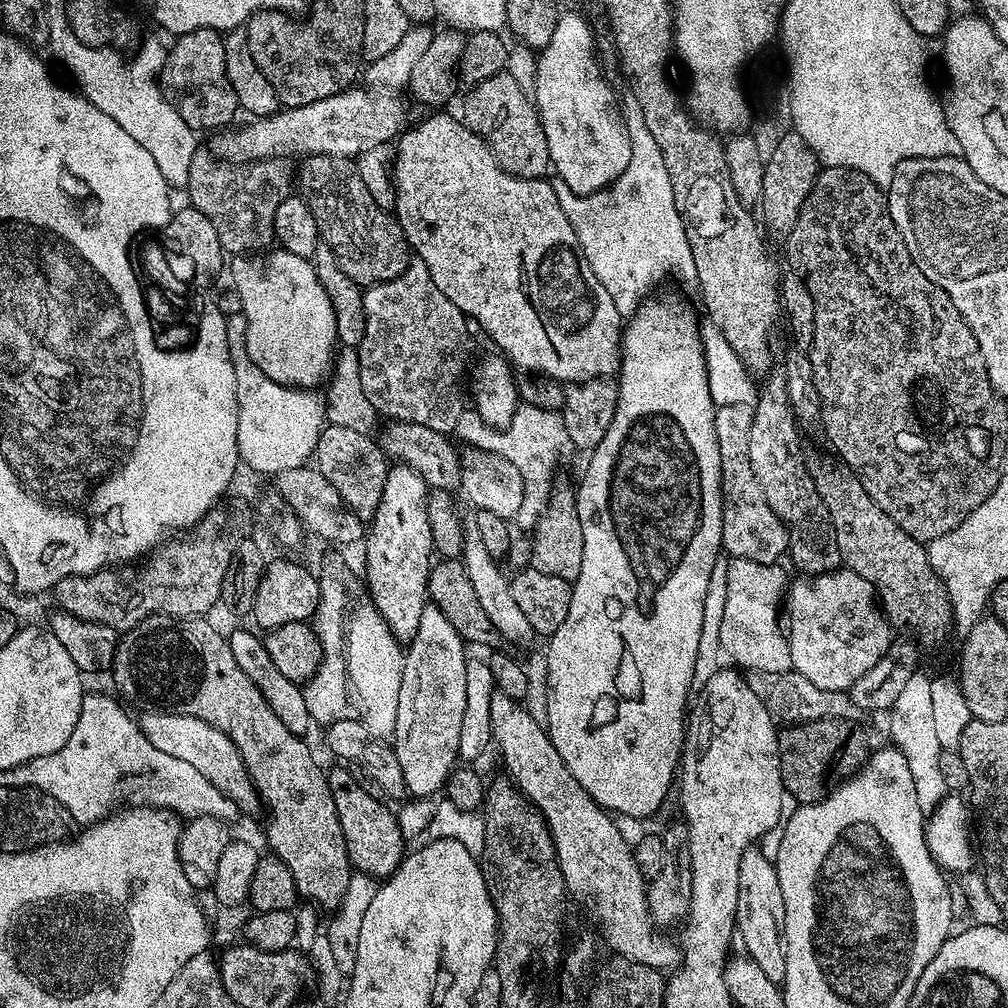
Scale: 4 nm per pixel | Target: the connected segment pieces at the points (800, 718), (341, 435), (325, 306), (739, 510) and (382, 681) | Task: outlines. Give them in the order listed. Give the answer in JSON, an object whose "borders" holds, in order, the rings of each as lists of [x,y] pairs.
{"borders":[[[[795,670],[780,673],[749,671],[746,679],[758,702],[766,706],[770,718],[780,726],[805,724],[826,718],[860,722],[866,716],[848,692],[821,690],[818,686],[814,686],[814,682],[810,682],[810,678],[802,678],[802,674],[798,674]]],[[[329,423],[320,432],[314,464],[326,478],[326,482],[330,482],[334,490],[338,490],[342,502],[349,510],[358,514],[360,520],[371,521],[378,510],[378,502],[382,502],[382,486],[386,486],[386,474],[390,467],[390,461],[379,443],[369,434]]],[[[283,250],[272,251],[236,254],[230,260],[233,284],[231,287],[240,297],[246,318],[246,350],[254,366],[258,366],[258,370],[262,370],[266,378],[279,384],[287,384],[290,388],[312,390],[317,387],[316,383],[320,379],[324,380],[333,370],[334,349],[338,344],[334,308],[322,282],[318,282],[316,268],[309,257],[290,254]]],[[[753,405],[719,406],[714,418],[714,434],[720,447],[722,462],[722,548],[729,557],[749,559],[752,562],[775,564],[788,550],[788,527],[770,510],[770,502],[754,478],[750,466],[750,422]]],[[[328,568],[318,576],[320,582],[320,609],[314,617],[316,636],[324,651],[318,670],[303,685],[306,706],[317,725],[327,726],[339,720],[353,720],[363,724],[371,735],[388,738],[395,733],[398,718],[398,690],[402,686],[402,666],[405,649],[392,635],[386,622],[371,604],[356,602],[352,576],[340,568]]]]}

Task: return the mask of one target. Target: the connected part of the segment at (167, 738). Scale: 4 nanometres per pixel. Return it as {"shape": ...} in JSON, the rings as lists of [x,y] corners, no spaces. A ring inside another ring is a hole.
{"shape":[[[144,710],[138,716],[138,723],[146,739],[162,754],[170,754],[170,758],[182,758],[182,762],[190,762],[194,770],[206,777],[219,792],[236,803],[241,813],[252,812],[261,807],[260,795],[248,776],[242,754],[238,746],[229,736],[222,734],[210,722],[202,722],[202,718],[190,718],[173,712]]]}

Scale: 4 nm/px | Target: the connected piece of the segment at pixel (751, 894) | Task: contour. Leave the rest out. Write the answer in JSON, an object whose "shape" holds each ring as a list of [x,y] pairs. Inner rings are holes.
{"shape":[[[759,847],[748,848],[738,862],[738,910],[735,935],[744,943],[743,951],[748,959],[775,984],[783,985],[786,978],[786,950],[784,949],[784,919],[786,902],[782,898],[782,886],[773,861],[760,852]]]}

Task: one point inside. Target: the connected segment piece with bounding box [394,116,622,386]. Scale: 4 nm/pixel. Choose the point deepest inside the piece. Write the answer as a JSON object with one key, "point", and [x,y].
{"point":[500,247]}

